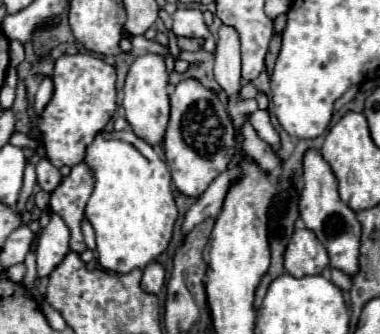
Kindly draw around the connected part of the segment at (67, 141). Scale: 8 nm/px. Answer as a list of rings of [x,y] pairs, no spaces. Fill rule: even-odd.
[[[72,54],[56,62],[52,80],[54,96],[36,118],[36,128],[42,134],[46,158],[56,168],[76,166],[84,160],[86,144],[94,140],[116,110],[116,70],[90,54]]]

